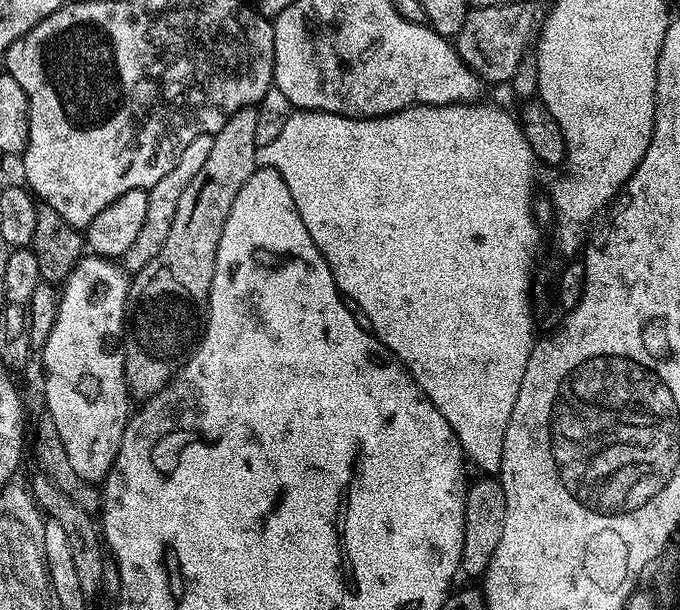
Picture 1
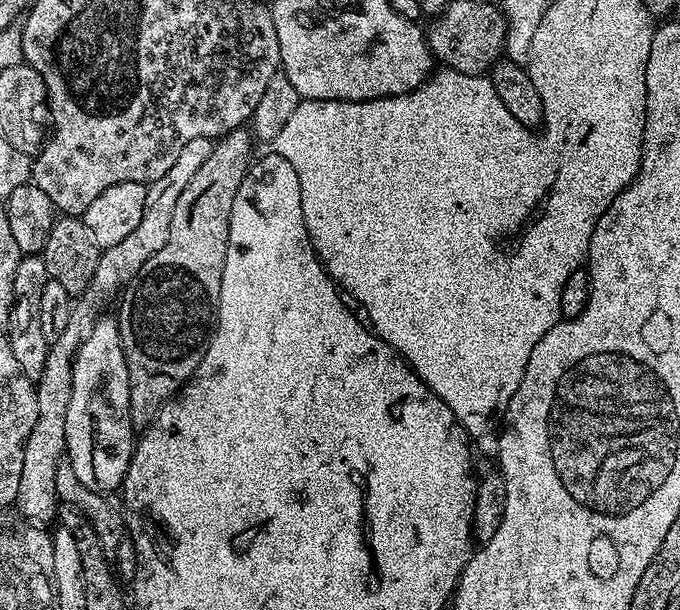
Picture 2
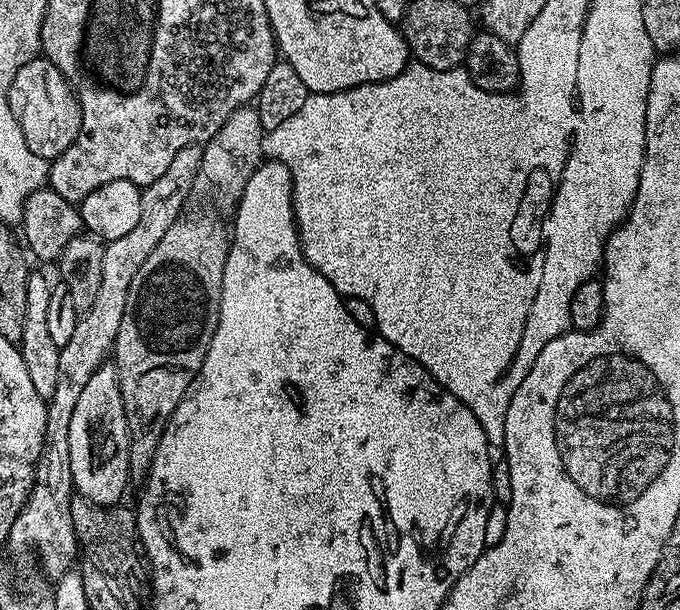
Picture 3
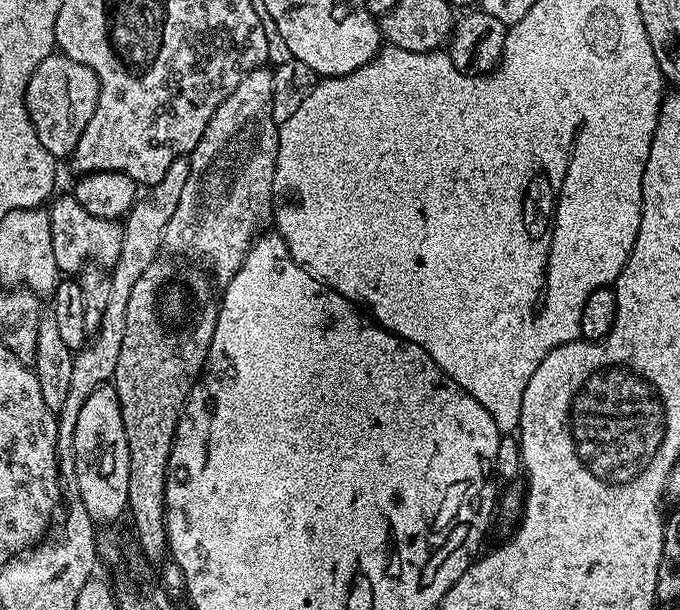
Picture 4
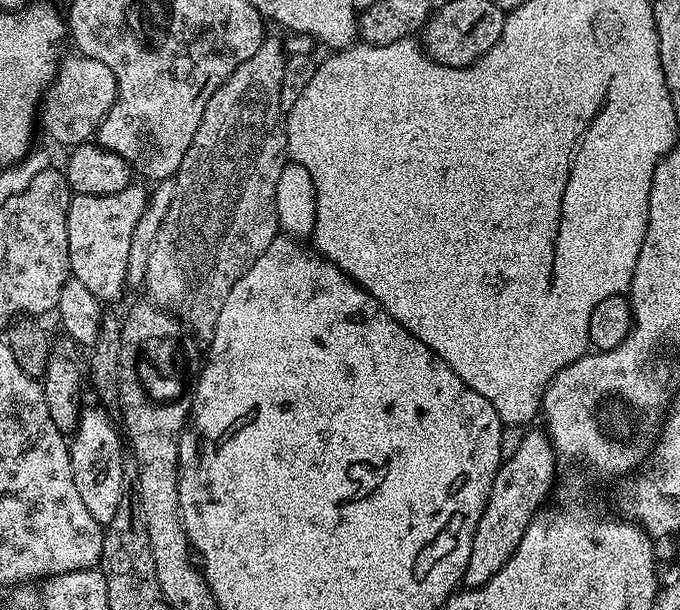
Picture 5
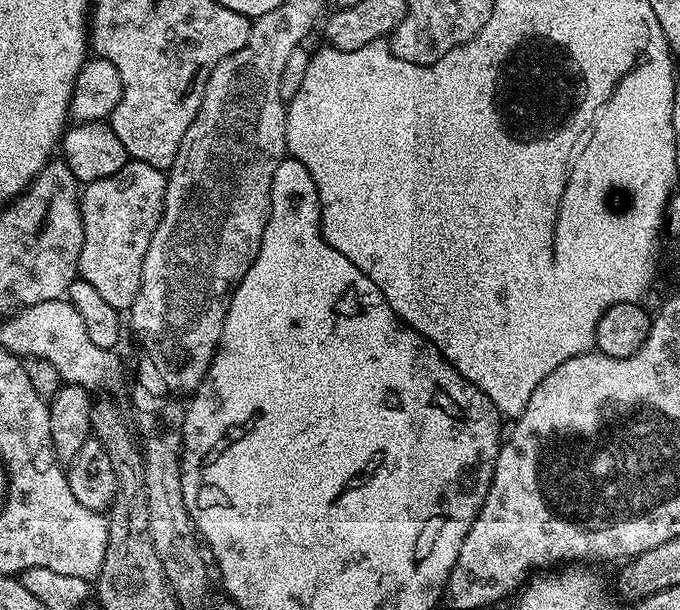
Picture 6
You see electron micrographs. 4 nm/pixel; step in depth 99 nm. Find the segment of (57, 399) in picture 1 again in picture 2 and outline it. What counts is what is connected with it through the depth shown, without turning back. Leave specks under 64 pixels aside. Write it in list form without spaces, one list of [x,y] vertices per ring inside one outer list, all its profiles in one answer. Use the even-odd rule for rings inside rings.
[[[97,319],[90,334],[76,350],[72,359],[72,385],[70,406],[66,406],[66,460],[72,463],[71,475],[95,492],[112,494],[123,485],[124,475],[130,466],[134,447],[134,429],[130,414],[130,378],[126,370],[126,358],[122,350],[120,326],[115,319]]]

